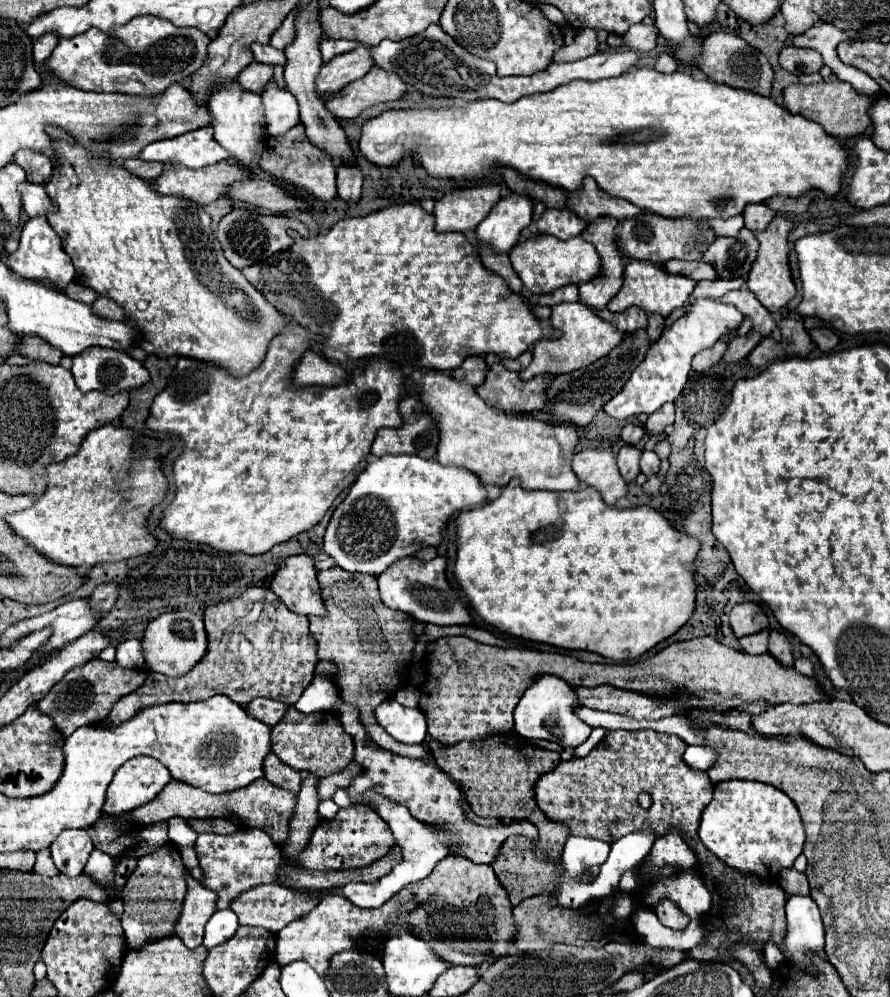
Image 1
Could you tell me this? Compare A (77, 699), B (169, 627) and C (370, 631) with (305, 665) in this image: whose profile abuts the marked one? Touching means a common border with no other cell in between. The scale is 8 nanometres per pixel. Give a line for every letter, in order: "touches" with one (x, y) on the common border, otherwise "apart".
A: touches (124, 695)
B: touches (195, 664)
C: touches (313, 638)

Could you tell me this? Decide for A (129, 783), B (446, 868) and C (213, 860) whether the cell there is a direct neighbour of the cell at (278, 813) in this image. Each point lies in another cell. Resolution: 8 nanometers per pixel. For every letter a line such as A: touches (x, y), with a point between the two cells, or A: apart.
A: touches (150, 801)
B: apart
C: touches (265, 831)

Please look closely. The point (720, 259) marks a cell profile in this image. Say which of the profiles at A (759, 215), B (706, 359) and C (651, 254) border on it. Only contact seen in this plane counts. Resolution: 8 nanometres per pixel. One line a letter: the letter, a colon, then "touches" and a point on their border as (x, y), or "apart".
A: touches (749, 228)
B: apart
C: touches (707, 248)

